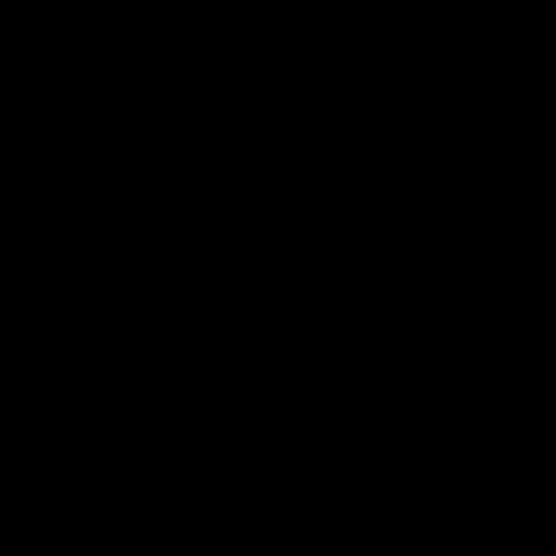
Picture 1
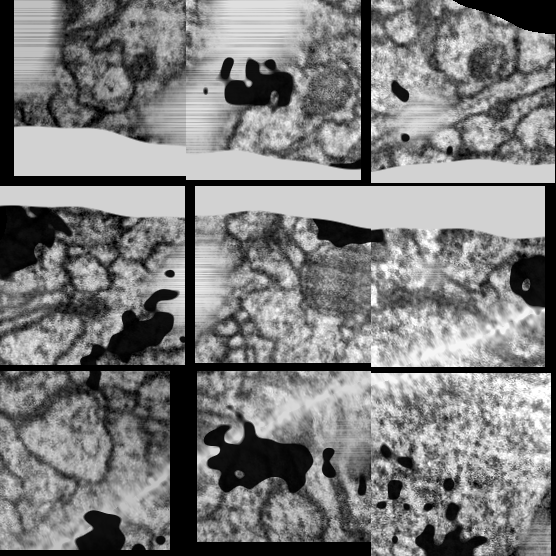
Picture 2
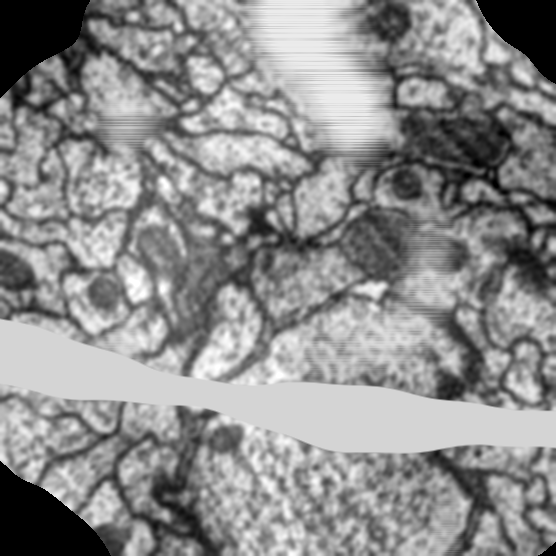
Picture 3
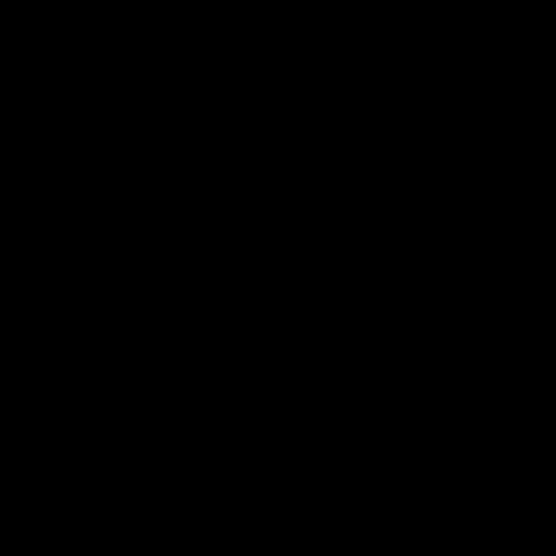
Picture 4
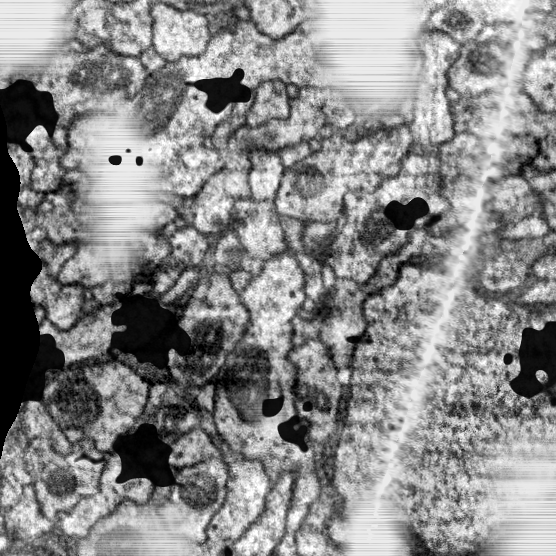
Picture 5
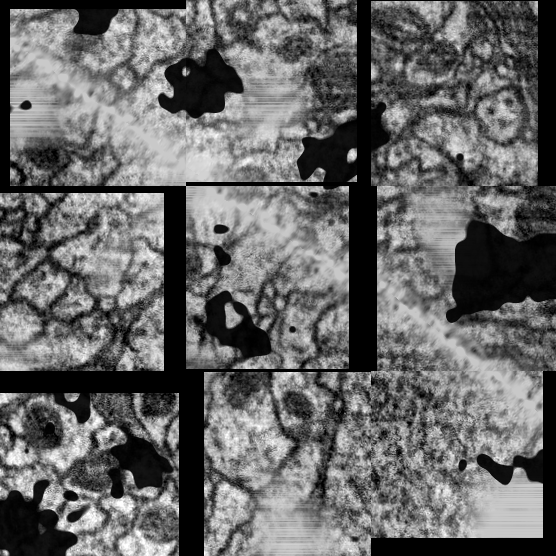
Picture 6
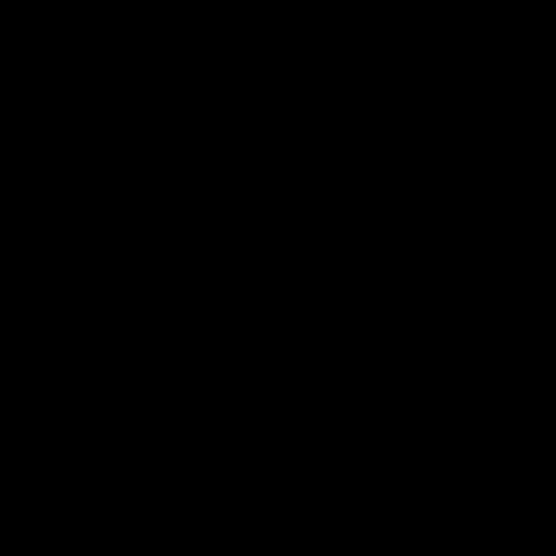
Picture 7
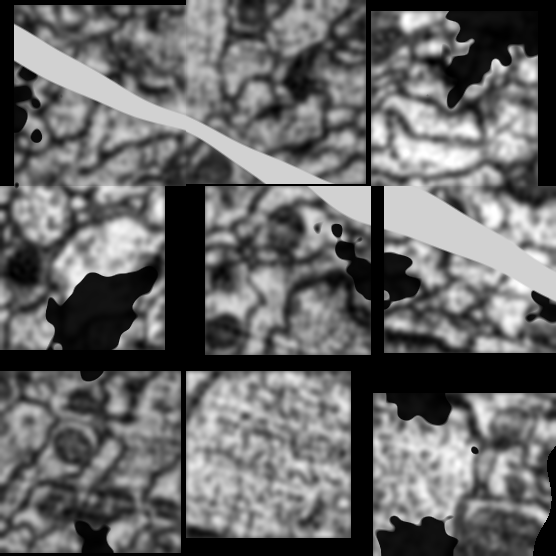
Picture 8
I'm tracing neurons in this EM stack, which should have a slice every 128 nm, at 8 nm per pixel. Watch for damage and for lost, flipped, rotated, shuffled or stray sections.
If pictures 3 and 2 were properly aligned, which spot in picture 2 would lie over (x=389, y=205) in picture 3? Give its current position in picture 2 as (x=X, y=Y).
(x=322, y=249)

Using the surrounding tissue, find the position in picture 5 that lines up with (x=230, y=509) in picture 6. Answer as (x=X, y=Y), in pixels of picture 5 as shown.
(x=243, y=496)

